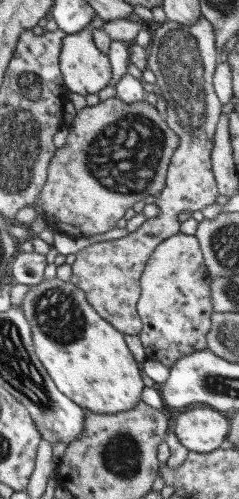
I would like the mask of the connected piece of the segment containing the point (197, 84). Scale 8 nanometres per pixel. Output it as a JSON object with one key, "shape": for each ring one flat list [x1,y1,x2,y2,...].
{"shape":[[167,20,152,33,152,40,147,47,148,69,156,76,163,97,167,100,167,126,179,136,179,147,175,149,169,165,164,188,156,195,155,205,159,207,159,215,146,219,145,222,133,233,129,233,121,239,113,241,99,241,76,253,76,260,72,264,72,276,70,282,85,292,87,301,91,307,103,319,106,319,117,331,125,335,139,335,142,330,142,321,139,317,136,305,140,298,140,277,146,268,151,254,159,243,169,237,179,234,181,222,179,213,184,211,197,211,213,205,222,193,212,173,211,150,213,150,213,137,215,127,222,114,222,104,214,91,213,78,216,66,219,63,219,53,216,51,216,37,212,24,209,21,197,20,188,26,182,26,176,21]]}

